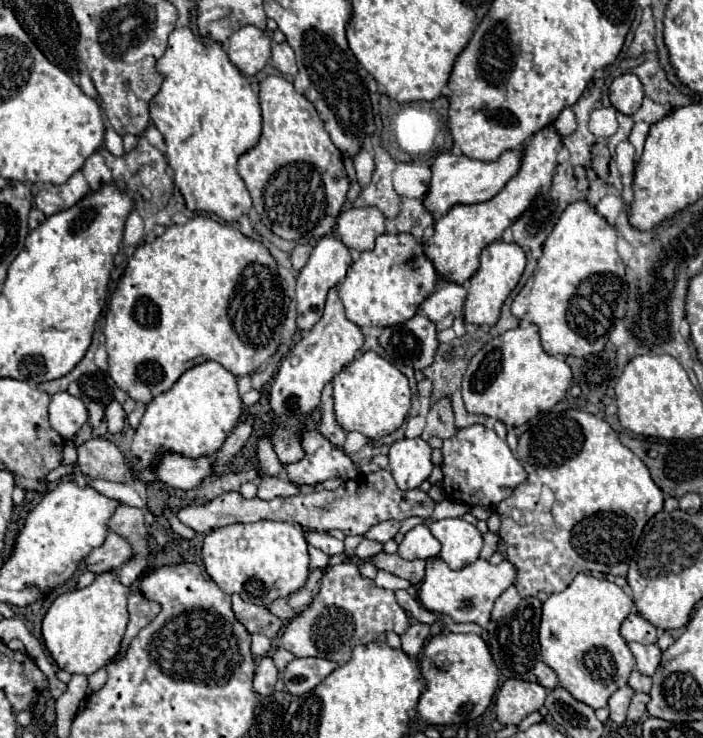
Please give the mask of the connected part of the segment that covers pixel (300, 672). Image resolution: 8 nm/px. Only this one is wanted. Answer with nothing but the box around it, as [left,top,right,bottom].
[283,658,335,694]

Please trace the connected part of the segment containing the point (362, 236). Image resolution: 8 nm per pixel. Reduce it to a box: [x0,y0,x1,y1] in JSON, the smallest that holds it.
[337,206,385,250]

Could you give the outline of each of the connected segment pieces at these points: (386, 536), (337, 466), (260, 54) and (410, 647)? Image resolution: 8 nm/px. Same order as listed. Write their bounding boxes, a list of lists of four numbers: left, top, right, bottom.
[[365,520,399,544],[287,432,357,486],[227,26,271,76],[401,622,431,656]]

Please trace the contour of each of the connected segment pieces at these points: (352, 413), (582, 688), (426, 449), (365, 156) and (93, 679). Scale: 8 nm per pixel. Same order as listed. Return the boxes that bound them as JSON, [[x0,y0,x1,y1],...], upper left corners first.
[[333,352,411,440],[539,574,635,710],[389,438,433,490],[353,146,373,186],[89,668,107,694]]

